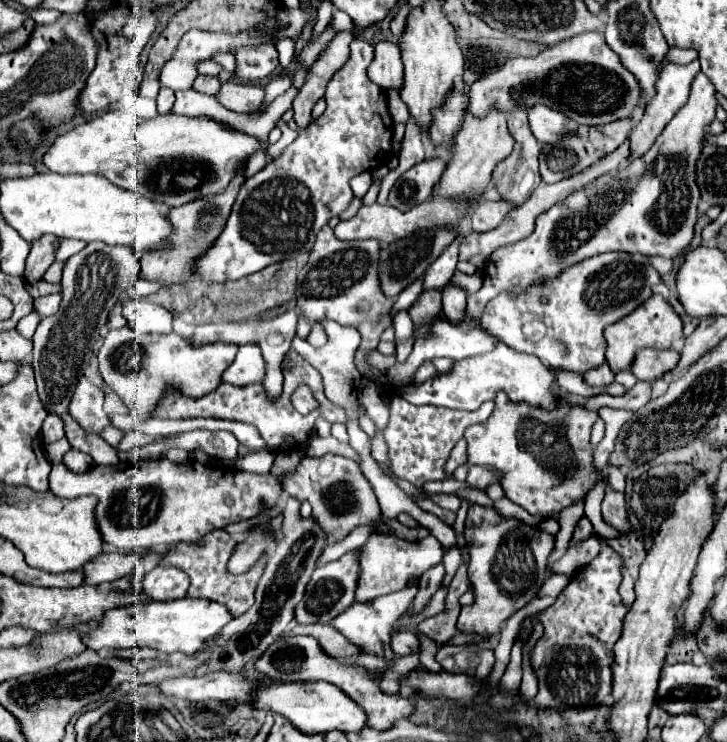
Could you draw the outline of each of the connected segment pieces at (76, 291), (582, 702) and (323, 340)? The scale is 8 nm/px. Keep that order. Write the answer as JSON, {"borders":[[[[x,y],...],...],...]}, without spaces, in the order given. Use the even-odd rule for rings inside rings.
{"borders":[[[[89,242],[85,250],[71,256],[63,270],[63,290],[61,290],[61,308],[57,314],[41,318],[35,334],[33,334],[33,354],[31,368],[35,372],[39,398],[45,410],[55,412],[65,422],[65,434],[73,448],[89,454],[97,464],[117,464],[117,450],[111,448],[103,438],[95,434],[87,434],[69,414],[67,406],[73,396],[73,390],[79,384],[79,376],[85,374],[93,344],[99,338],[99,328],[107,322],[109,310],[117,304],[119,294],[123,294],[129,286],[129,280],[137,278],[139,260],[133,256],[127,246],[107,246],[103,242]]],[[[603,544],[599,556],[569,580],[553,606],[523,622],[519,630],[523,644],[531,638],[533,622],[539,620],[543,624],[543,636],[533,646],[529,658],[539,680],[539,694],[535,696],[537,708],[553,708],[561,714],[571,708],[585,710],[611,694],[611,664],[615,660],[611,646],[619,640],[621,622],[627,614],[627,606],[619,596],[623,568],[621,556]]],[[[313,324],[313,328],[311,328],[311,334],[309,334],[307,342],[309,342],[309,344],[313,344],[315,348],[319,348],[319,346],[327,344],[327,334],[323,332],[323,328],[321,328],[319,324]]]]}

